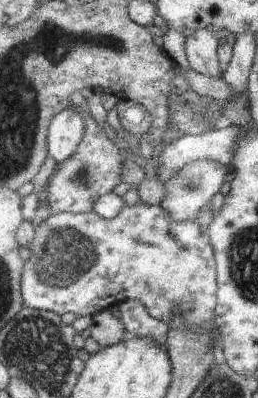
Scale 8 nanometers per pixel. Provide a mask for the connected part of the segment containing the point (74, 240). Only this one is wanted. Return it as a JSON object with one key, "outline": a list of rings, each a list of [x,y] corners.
{"outline":[[[140,199],[135,205],[126,204],[126,209],[123,209],[114,219],[104,219],[95,212],[87,214],[52,214],[46,220],[39,223],[36,229],[35,239],[33,239],[33,243],[31,243],[30,249],[26,253],[28,263],[22,274],[22,293],[25,306],[32,309],[54,312],[61,317],[72,312],[80,318],[83,316],[93,317],[106,311],[111,306],[119,306],[129,299],[135,299],[145,307],[151,317],[167,325],[171,323],[171,319],[174,319],[177,313],[179,315],[183,313],[185,325],[191,331],[201,331],[201,329],[213,331],[215,329],[213,319],[216,319],[216,308],[218,307],[217,265],[215,263],[214,248],[211,247],[210,240],[201,230],[197,222],[175,221],[175,219],[171,219],[171,215],[167,215],[167,211],[163,207],[160,207],[160,205],[146,205]]]}

